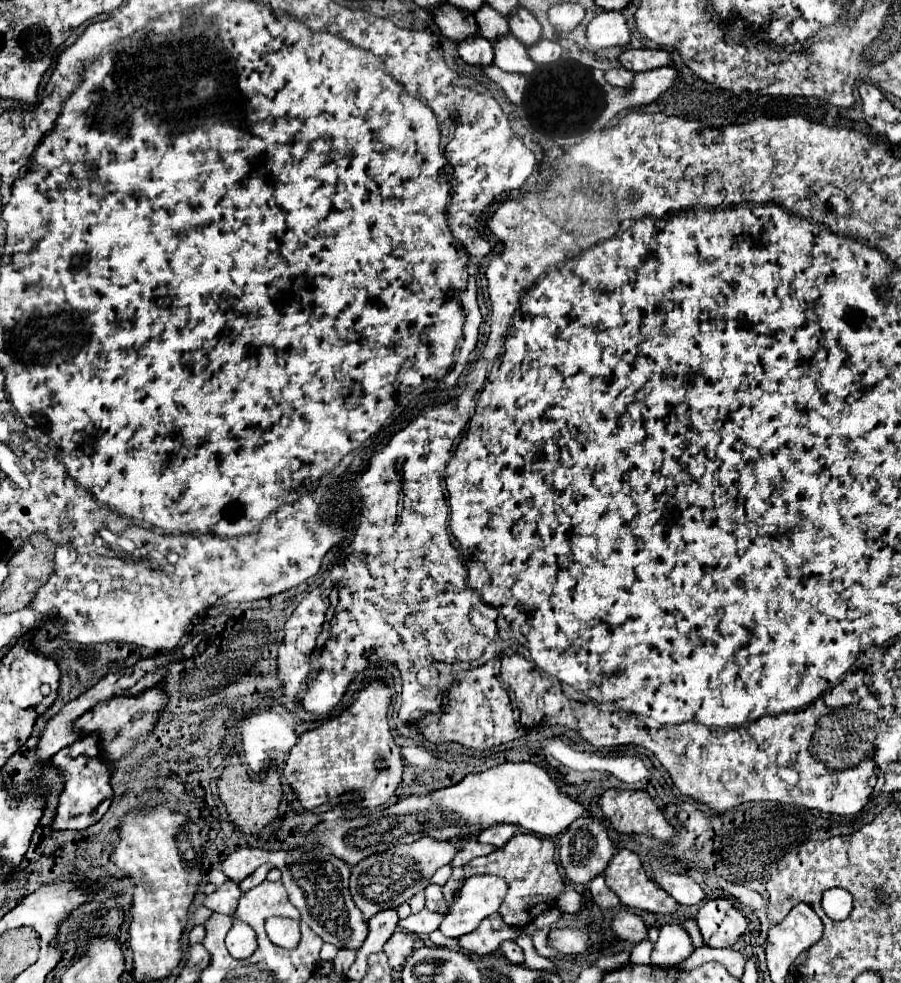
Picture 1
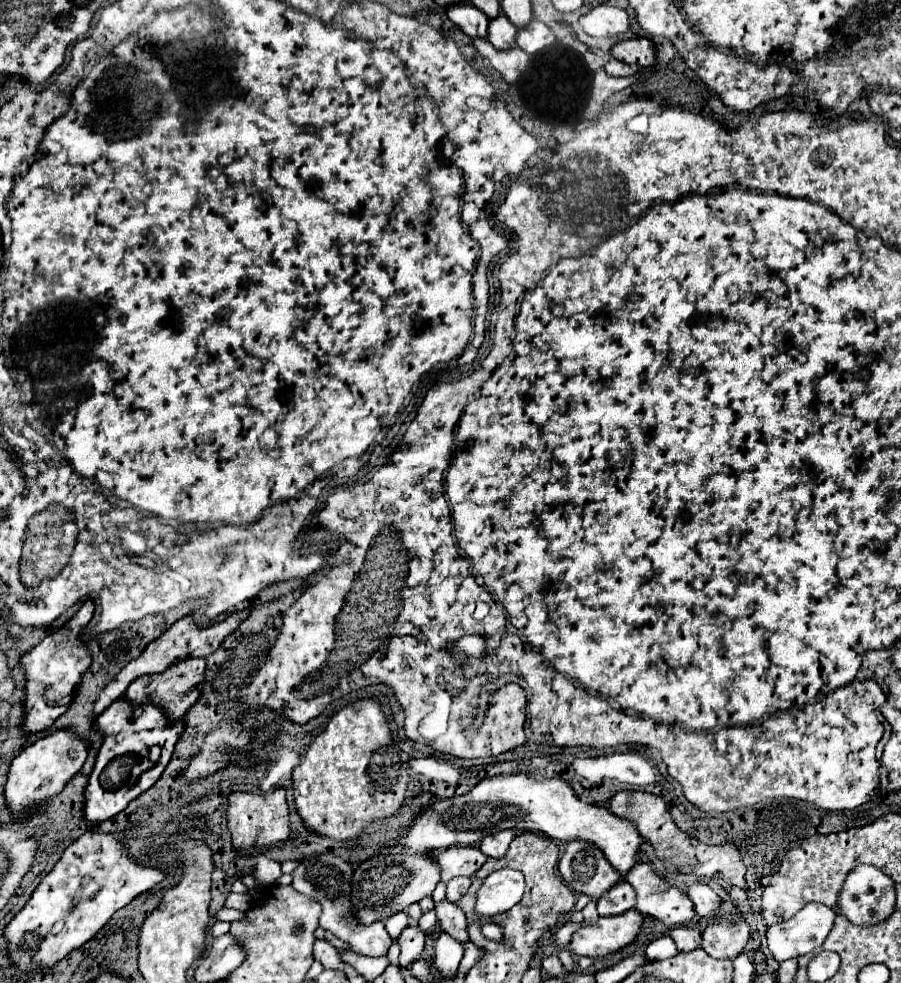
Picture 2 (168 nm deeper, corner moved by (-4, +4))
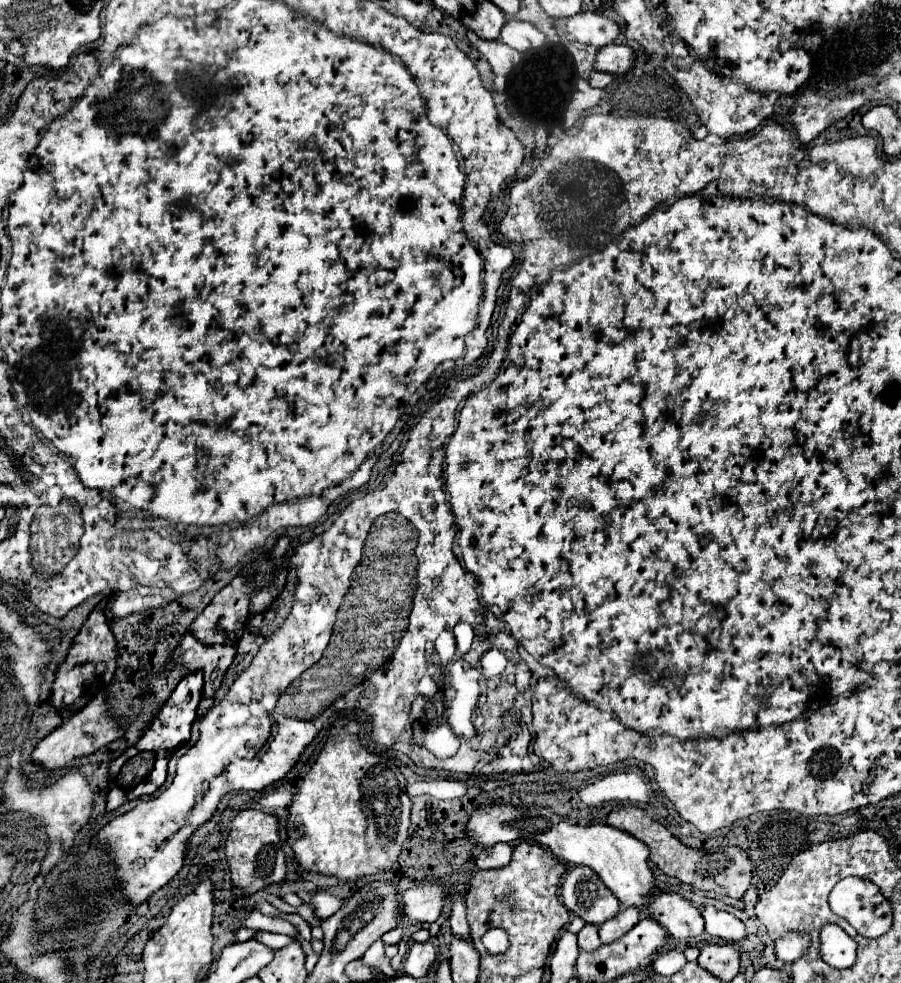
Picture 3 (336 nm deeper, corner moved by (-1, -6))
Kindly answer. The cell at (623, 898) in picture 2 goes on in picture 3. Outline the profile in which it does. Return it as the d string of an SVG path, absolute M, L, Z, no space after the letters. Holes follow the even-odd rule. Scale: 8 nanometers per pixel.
M624 908L618 912L616 918L604 922L600 926L600 938L602 944L612 944L612 940L620 940L626 932L630 932L640 920L640 912L636 908Z

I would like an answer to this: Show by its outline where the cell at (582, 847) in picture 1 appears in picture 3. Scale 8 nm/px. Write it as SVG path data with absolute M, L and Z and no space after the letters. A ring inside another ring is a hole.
M574 866L560 886L564 906L580 916L586 924L600 926L620 910L616 896L604 886L604 882L584 866Z

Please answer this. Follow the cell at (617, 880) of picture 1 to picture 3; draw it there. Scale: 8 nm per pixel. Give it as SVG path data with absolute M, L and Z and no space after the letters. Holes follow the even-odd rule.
M656 892L646 906L648 914L658 920L674 940L698 938L704 932L704 918L696 906L678 894Z

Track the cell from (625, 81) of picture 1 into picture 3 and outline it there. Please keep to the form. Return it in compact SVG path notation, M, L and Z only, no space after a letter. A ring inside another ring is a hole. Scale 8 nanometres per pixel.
M592 72L588 78L590 86L594 86L594 88L606 88L612 80L614 80L614 76L606 74L606 72Z

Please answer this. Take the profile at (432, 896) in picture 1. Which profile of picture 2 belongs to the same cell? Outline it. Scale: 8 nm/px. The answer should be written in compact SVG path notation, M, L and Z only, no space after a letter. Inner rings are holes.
M441 900L435 904L435 914L439 918L439 924L445 932L449 932L453 938L459 938L461 942L467 942L467 918L463 910L449 900Z

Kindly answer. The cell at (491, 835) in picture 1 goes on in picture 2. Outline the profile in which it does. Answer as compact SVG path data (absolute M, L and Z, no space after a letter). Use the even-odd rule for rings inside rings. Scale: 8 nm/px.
M499 830L499 832L489 834L487 838L483 838L483 842L481 842L479 848L489 858L501 858L507 852L513 836L515 836L515 830Z

